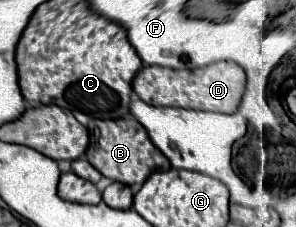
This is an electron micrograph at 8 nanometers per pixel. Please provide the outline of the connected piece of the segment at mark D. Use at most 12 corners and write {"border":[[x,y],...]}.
{"border":[[232,61],[144,67],[142,101],[234,113],[246,73]]}

